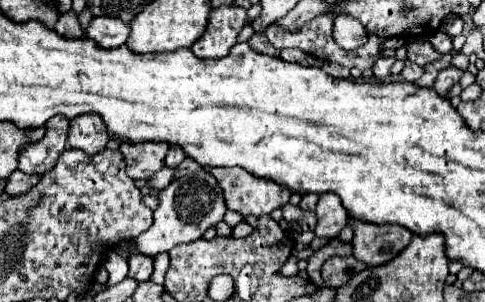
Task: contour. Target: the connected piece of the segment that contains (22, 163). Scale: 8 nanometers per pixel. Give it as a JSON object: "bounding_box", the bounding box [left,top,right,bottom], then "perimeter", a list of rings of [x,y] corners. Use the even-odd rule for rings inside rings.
{"bounding_box":[17,115,69,175],"perimeter":[[[57,115],[53,119],[49,119],[49,123],[45,123],[47,133],[41,139],[41,143],[47,147],[47,157],[43,163],[39,165],[31,165],[29,159],[21,153],[17,157],[17,169],[29,175],[43,175],[47,173],[59,159],[59,155],[65,151],[67,147],[67,133],[69,133],[69,119],[65,119],[65,115]]]}

